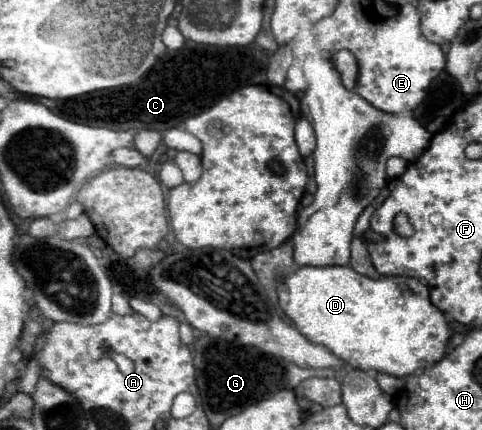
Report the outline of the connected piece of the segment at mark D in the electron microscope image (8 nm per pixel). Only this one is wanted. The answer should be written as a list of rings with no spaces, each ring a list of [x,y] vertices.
[[[302,266],[278,282],[278,298],[280,308],[310,342],[326,346],[334,356],[360,370],[376,370],[396,378],[416,374],[418,370],[442,360],[452,338],[450,324],[432,304],[428,286],[410,276],[380,276],[370,280],[348,266]]]

